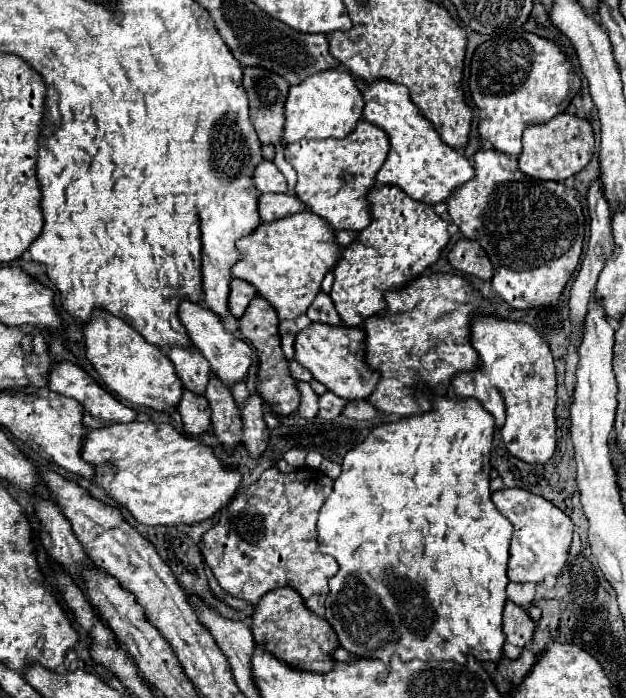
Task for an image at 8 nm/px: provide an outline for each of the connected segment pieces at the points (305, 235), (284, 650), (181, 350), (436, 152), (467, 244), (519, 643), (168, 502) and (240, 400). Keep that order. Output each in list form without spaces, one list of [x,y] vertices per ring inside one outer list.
[[[262,193],[258,197],[258,213],[264,221],[254,229],[254,233],[236,241],[240,259],[232,267],[232,277],[250,281],[258,295],[274,305],[282,319],[294,319],[306,313],[308,305],[320,291],[324,275],[340,259],[340,247],[328,223],[302,209],[306,209],[306,205],[298,197],[288,193]]]
[[[280,587],[266,593],[252,615],[252,635],[256,643],[262,643],[280,661],[306,671],[328,673],[334,667],[332,653],[338,649],[338,637],[330,629],[328,621],[312,613],[300,593],[292,587]]]
[[[168,347],[168,359],[176,367],[176,375],[180,377],[182,385],[186,389],[192,389],[194,393],[202,395],[206,389],[206,383],[210,379],[210,365],[202,357],[196,347]]]
[[[376,79],[372,83],[364,83],[364,119],[384,129],[390,137],[390,153],[384,161],[382,169],[376,175],[380,185],[396,185],[406,195],[436,205],[438,201],[446,201],[448,195],[472,179],[474,169],[464,155],[456,149],[442,143],[436,129],[420,115],[418,107],[410,101],[408,89],[404,85],[392,83],[388,79]]]
[[[462,237],[448,253],[448,263],[458,269],[464,271],[468,275],[480,277],[484,281],[492,279],[492,263],[486,257],[484,249],[476,243],[476,241],[468,241],[466,237]]]
[[[506,601],[504,607],[504,635],[506,635],[504,655],[510,659],[520,657],[522,649],[532,641],[534,635],[532,619],[522,607],[514,605],[512,601]]]
[[[132,421],[88,431],[88,437],[84,437],[82,457],[96,467],[96,485],[104,487],[108,495],[128,507],[136,521],[144,525],[200,523],[226,507],[242,483],[238,467],[224,467],[212,447],[204,445],[200,439],[178,433],[170,423]]]
[[[238,381],[232,385],[232,395],[238,405],[239,409],[242,409],[246,399],[248,399],[248,389],[246,389],[246,383],[244,381]]]

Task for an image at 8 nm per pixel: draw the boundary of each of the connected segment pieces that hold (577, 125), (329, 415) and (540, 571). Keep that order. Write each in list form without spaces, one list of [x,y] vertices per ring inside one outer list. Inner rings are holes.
[[[560,113],[548,123],[530,125],[522,135],[522,153],[518,167],[524,175],[544,181],[564,181],[566,177],[582,171],[594,155],[594,131],[586,119],[580,119],[570,113]]]
[[[326,391],[324,395],[320,395],[320,413],[318,417],[322,419],[334,419],[340,415],[342,407],[344,407],[346,401],[342,401],[342,397],[334,395],[332,391]]]
[[[500,489],[492,493],[492,503],[514,525],[510,561],[508,561],[508,579],[514,583],[542,583],[546,575],[558,577],[566,565],[568,549],[572,543],[572,531],[574,531],[572,519],[544,497],[532,495],[524,489]]]

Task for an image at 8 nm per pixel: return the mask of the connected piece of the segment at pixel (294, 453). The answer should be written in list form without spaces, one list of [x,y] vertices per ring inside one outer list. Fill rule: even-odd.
[[[292,449],[288,453],[284,453],[284,461],[292,467],[304,467],[304,457],[306,457],[306,451],[300,451],[300,449]]]

